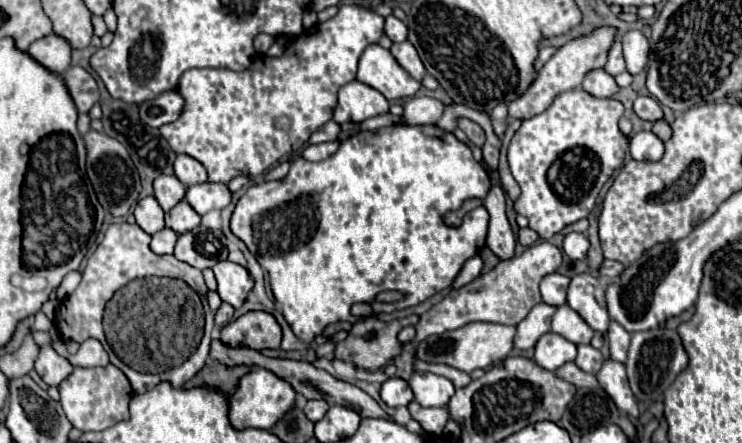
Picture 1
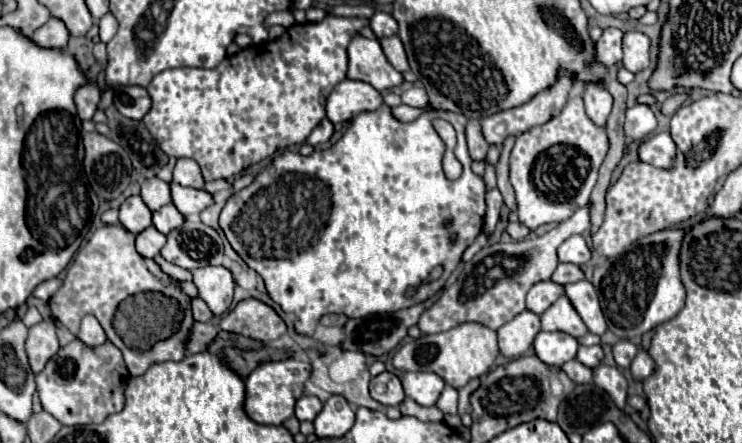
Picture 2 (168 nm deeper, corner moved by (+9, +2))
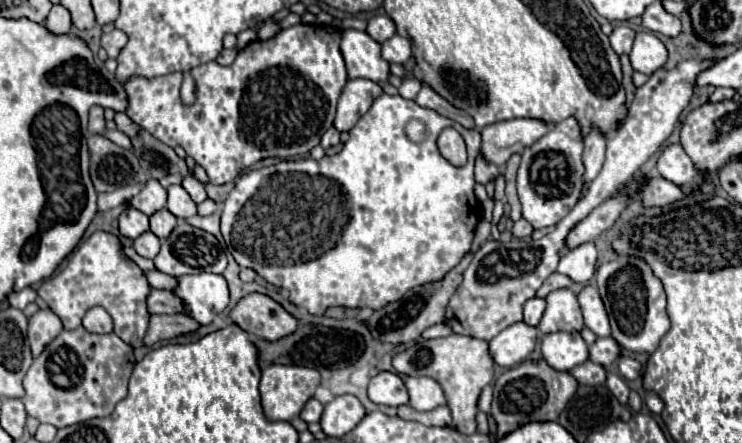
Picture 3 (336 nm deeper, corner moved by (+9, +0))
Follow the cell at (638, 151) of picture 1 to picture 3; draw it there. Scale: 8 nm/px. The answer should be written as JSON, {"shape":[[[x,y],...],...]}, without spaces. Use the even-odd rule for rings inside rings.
{"shape":[[[670,144],[662,150],[662,154],[658,156],[656,168],[660,172],[660,176],[664,176],[666,180],[684,186],[694,182],[696,178],[696,170],[692,160],[686,156],[686,152],[682,150],[680,144]]]}

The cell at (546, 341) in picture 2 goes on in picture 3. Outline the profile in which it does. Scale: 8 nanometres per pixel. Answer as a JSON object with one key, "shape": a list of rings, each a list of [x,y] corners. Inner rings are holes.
{"shape":[[[554,332],[542,338],[542,354],[554,370],[568,372],[588,360],[588,346],[578,332]]]}

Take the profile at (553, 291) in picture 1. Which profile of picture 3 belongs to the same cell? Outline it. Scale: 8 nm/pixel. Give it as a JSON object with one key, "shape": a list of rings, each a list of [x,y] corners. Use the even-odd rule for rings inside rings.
{"shape":[[[538,296],[530,298],[524,304],[524,322],[530,324],[530,326],[538,326],[538,322],[540,322],[540,318],[544,314],[544,306],[546,306],[544,298],[538,298]]]}

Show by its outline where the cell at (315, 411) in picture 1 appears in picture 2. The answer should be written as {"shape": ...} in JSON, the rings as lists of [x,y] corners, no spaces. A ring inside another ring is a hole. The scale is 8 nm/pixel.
{"shape":[[[302,396],[296,402],[296,418],[302,420],[314,420],[318,412],[322,410],[322,402],[316,396]]]}

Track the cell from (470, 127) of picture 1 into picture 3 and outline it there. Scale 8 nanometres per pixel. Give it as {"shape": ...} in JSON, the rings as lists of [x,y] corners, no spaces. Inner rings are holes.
{"shape":[[[482,152],[476,156],[474,170],[476,170],[476,182],[480,182],[480,184],[486,184],[488,180],[492,180],[498,174],[498,166],[492,166],[492,162],[488,162]]]}

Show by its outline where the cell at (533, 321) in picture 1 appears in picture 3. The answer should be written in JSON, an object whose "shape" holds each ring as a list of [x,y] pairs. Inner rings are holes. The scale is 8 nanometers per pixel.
{"shape":[[[516,322],[490,340],[490,354],[498,366],[512,368],[528,358],[538,340],[538,328]]]}

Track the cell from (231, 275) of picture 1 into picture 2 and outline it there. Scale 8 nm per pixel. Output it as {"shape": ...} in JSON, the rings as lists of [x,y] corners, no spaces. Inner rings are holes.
{"shape":[[[222,266],[198,268],[192,272],[192,282],[198,288],[198,296],[206,302],[214,316],[222,316],[230,308],[236,286],[230,270]]]}

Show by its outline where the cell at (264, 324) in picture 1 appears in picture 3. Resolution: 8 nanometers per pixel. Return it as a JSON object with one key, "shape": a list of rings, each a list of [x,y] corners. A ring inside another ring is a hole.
{"shape":[[[264,294],[244,296],[230,312],[230,320],[244,332],[264,340],[280,340],[292,334],[298,324],[278,302]]]}

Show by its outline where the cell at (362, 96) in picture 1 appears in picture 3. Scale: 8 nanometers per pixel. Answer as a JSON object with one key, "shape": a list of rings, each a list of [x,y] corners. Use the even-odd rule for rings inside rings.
{"shape":[[[348,80],[336,108],[336,118],[334,126],[338,132],[350,130],[362,114],[372,106],[372,102],[384,94],[378,84],[372,80]]]}

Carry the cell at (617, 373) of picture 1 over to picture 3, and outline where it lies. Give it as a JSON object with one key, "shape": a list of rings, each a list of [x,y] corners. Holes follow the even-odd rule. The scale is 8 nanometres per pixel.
{"shape":[[[606,374],[606,388],[616,396],[616,400],[620,404],[626,404],[628,402],[630,388],[626,386],[626,382],[624,382],[622,376],[618,376],[618,374]]]}

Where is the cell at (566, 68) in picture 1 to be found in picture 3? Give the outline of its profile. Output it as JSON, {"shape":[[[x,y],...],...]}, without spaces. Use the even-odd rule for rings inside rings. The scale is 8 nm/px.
{"shape":[[[512,118],[488,124],[480,130],[482,154],[496,166],[504,166],[514,152],[522,152],[548,132],[548,122],[538,118]]]}

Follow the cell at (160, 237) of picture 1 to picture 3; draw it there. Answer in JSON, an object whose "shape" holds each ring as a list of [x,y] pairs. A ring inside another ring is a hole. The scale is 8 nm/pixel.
{"shape":[[[144,232],[134,240],[134,250],[144,258],[156,258],[156,254],[160,252],[160,238],[156,238],[152,232]]]}

